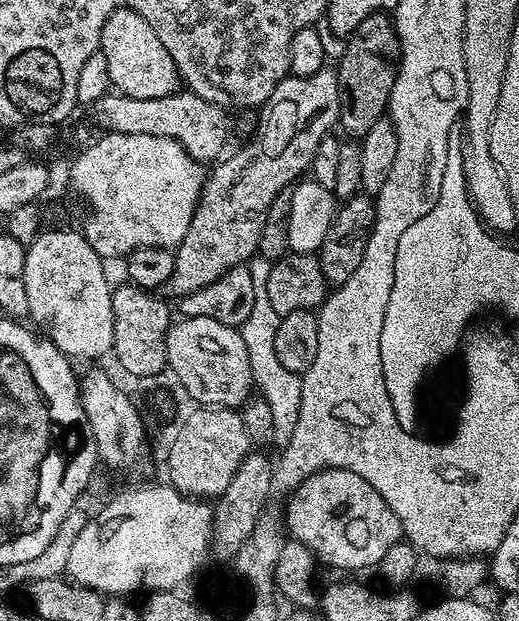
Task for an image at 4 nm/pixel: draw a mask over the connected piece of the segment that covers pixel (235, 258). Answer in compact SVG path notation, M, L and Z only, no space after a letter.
M333 67L322 68L311 76L287 75L286 79L279 82L261 109L263 112L258 120L258 129L255 130L254 137L247 142L246 148L239 152L231 151L209 169L206 182L202 185L202 197L198 199L198 209L192 218L192 226L188 228L188 234L181 243L183 249L190 248L190 260L179 259L175 263L172 278L168 278L164 285L167 297L181 298L192 294L216 282L216 278L220 278L238 264L246 264L257 253L260 230L264 230L264 218L268 214L268 206L272 206L272 198L287 191L309 169L316 154L316 146L320 146L320 138L335 131L339 110L338 73Z

